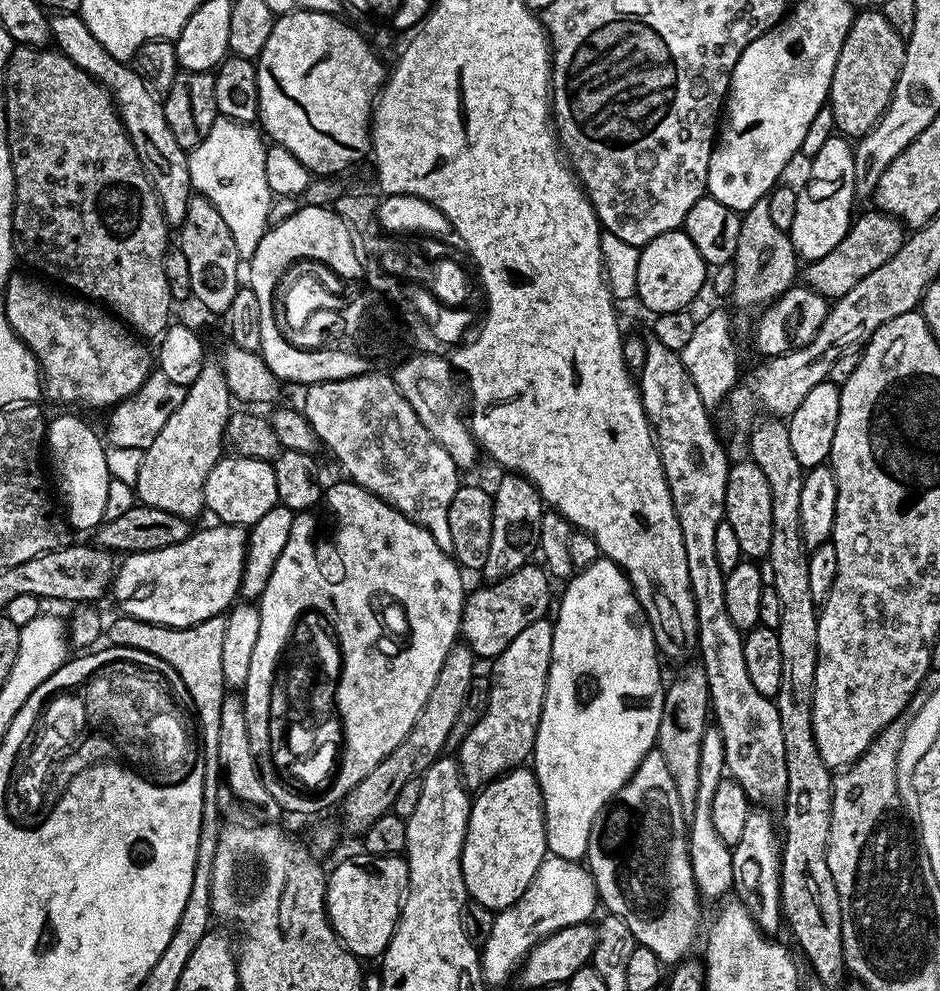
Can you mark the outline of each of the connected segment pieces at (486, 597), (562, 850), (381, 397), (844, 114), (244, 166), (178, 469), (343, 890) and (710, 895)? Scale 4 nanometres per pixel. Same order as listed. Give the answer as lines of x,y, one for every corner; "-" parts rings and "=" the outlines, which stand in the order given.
529,562
514,575
484,586
488,588
476,588
473,592
471,589
467,593
460,619
460,636
463,643
467,644
469,650
477,658
500,656
502,650
506,650
506,646
510,646
510,642
514,642
514,638
518,638
518,634
522,634
522,630
526,630
526,626
530,626
530,622
538,622
549,615
554,604
554,592
552,596
552,588
548,583
550,583
550,577
547,571
539,563
=
597,558
594,562
590,562
590,566
579,569
563,585
563,588
564,593
561,596
559,593
558,596
558,607
555,609
555,612
557,611
556,616
554,612
552,661
548,671
548,685
546,686
546,698
542,706
542,718
538,722
538,734
532,747
530,767
536,773
536,781
542,790
542,798
544,799
544,825
546,826
549,853
567,860
580,862
585,859
588,850
590,830
594,826
594,818
598,818
598,814
620,795
622,786
628,783
628,779
632,777
634,770
638,770
642,758
646,753
655,749
658,722
662,722
662,702
664,701
666,684
663,679
660,681
661,657
658,655
652,628
648,625
648,619
634,594
632,583
624,575
622,568
618,567
613,560
=
364,372
360,376
307,385
303,419
311,426
313,437
323,447
325,444
336,455
337,462
348,471
345,472
347,479
370,490
391,508
396,508
406,518
425,528
443,552
451,553
454,542
450,538
450,502
462,487
461,469
457,468
454,458
442,450
430,430
422,426
418,414
414,414
410,402
402,398
391,375
383,376
382,372
=
857,11
846,34
846,42
842,42
842,50
838,54
838,62
831,78
831,89
828,92
828,108
832,110
832,120
836,123
835,131
839,135
845,138
865,136
884,117
888,103
892,101
892,92
896,89
896,78
900,74
900,65
904,62
905,47
905,37
896,33
890,22
886,22
883,11
=
217,118
214,126
210,126
210,134
206,134
206,138
202,138
202,142
197,148
188,152
188,169
193,189
210,202
214,202
214,207
218,210
218,214
222,214
226,226
230,226
230,235
234,238
234,246
238,246
238,254
241,261
244,262
251,261
254,250
258,250
258,242
262,242
264,233
270,227
270,219
268,220
267,214
256,212
258,152
256,156
255,131
257,132
257,129
252,124
239,124
233,120
=
206,362
198,378
187,385
185,401
166,419
157,438
144,450
134,487
135,499
146,506
170,510
170,514
185,518
203,513
206,478
220,461
224,431
233,411
234,397
228,389
223,367
219,363
=
359,854
353,860
344,860
326,880
324,906
328,910
328,920
340,943
357,958
364,956
383,957
390,938
396,929
396,920
400,916
400,906
408,886
408,862
403,855
370,856
=
709,726
706,734
702,734
702,758
698,765
698,798
694,802
694,818
688,828
688,853
690,866
694,870
694,882
701,897
705,901
716,900
719,896
729,895
732,888
732,850
729,844
718,838
718,830
714,830
714,822
710,818
710,806
714,803
714,790
718,790
718,782
726,779
726,750
722,746
722,734
714,726

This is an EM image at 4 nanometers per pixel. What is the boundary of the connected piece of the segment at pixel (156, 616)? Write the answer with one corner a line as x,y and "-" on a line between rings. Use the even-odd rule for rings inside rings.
239,524
213,525
201,532
193,531
174,546
125,555
119,561
110,589
110,596
120,603
119,611
167,628
189,628
227,613
237,599
244,577
248,532

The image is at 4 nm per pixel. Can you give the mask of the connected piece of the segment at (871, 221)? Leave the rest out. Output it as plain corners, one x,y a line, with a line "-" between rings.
874,208
870,210
853,221
846,238
830,250
830,254
822,254
822,258
811,261
805,267
808,268
805,272
803,269
803,283
829,302
847,294
862,278
890,260
905,242
906,232
898,219

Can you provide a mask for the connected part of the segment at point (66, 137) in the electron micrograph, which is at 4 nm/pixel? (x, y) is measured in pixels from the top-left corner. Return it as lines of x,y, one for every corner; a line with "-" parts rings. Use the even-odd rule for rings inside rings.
48,46
43,48
13,47
12,57
9,58
6,70
2,73
2,80
4,80
2,114
6,118
8,127
8,149
16,183
16,203
12,205
12,246
15,255
19,259
21,256
30,267
37,268
37,270
32,269
37,273
45,272
45,274
40,274
45,277
53,276
53,278
48,277
53,281
61,280
65,284
61,284
65,289
107,308
109,312
123,320
133,333
144,338
163,336
170,323
168,315
171,314
172,307
174,307
170,285
166,282
164,266
164,256
170,247
170,241
168,241
170,226
164,217
160,199
156,197
156,191
152,189
144,167
138,162
138,154
126,134
124,124
120,121
120,114
116,110
116,103
112,101
112,95
90,74
86,74
86,70
74,66
74,62
70,62
70,58
66,58
59,50
53,50

